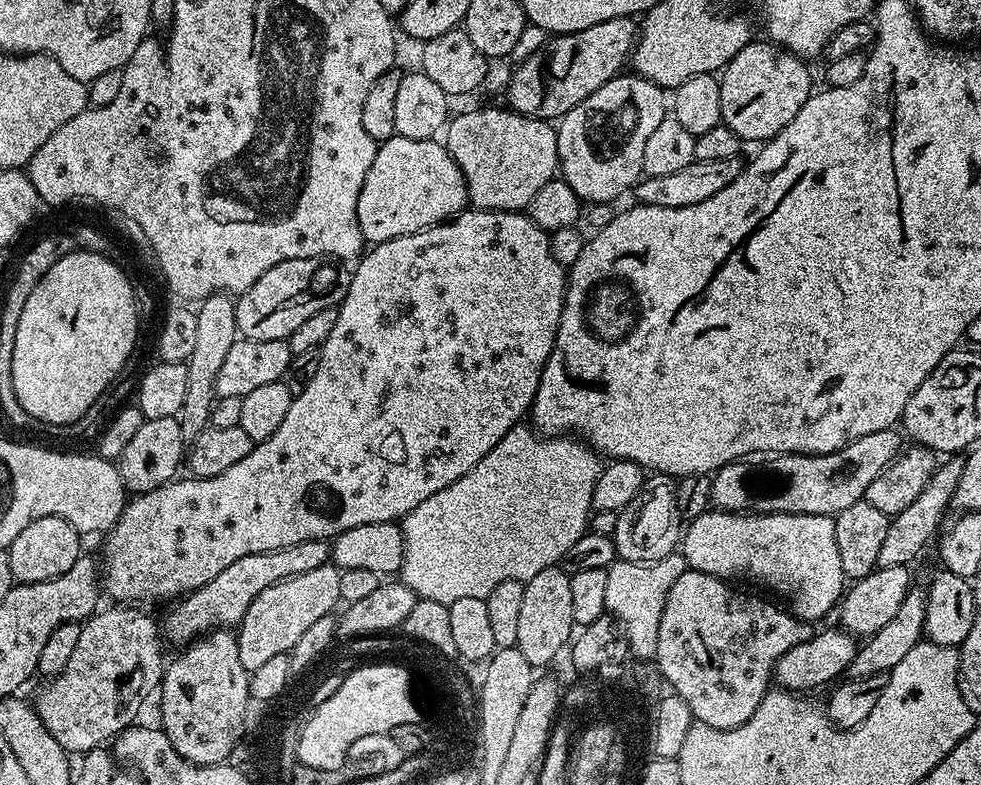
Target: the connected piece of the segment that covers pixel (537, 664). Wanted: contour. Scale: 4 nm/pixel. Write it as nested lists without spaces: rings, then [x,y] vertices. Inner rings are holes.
[[[560,566],[543,568],[525,583],[518,621],[518,642],[515,648],[522,650],[526,662],[530,662],[532,669],[540,670],[543,664],[550,663],[563,648],[565,651],[569,647],[573,636],[570,575]]]

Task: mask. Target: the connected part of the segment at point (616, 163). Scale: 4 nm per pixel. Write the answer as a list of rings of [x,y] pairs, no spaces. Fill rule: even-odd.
[[[635,74],[616,76],[560,117],[556,128],[559,175],[582,202],[604,204],[618,199],[641,179],[646,141],[665,118],[665,89]]]

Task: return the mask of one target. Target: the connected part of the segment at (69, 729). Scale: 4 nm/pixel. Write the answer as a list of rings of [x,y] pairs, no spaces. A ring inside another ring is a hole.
[[[112,606],[116,608],[108,608],[97,611],[95,614],[83,621],[80,629],[80,637],[78,638],[78,646],[74,646],[74,654],[70,654],[70,662],[66,662],[66,666],[58,673],[57,676],[51,677],[47,681],[48,684],[34,699],[34,707],[38,718],[42,718],[42,726],[46,726],[46,730],[50,730],[50,734],[54,734],[54,738],[58,738],[58,746],[62,746],[70,754],[83,754],[92,748],[98,748],[107,745],[116,739],[125,728],[133,727],[136,715],[140,712],[140,707],[144,704],[144,695],[147,692],[155,693],[160,687],[160,682],[164,678],[164,670],[166,667],[166,655],[160,649],[160,636],[162,640],[162,628],[156,625],[156,620],[148,612],[143,612],[140,606]]]

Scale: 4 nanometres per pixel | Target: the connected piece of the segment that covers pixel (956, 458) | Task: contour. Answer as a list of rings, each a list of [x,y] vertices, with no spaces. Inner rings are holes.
[[[960,454],[953,455],[951,458],[939,465],[936,471],[926,482],[922,494],[906,506],[897,516],[891,517],[888,529],[886,530],[886,539],[882,541],[882,551],[878,554],[879,567],[886,566],[908,566],[911,560],[927,546],[928,543],[935,541],[938,536],[938,529],[941,527],[940,519],[944,516],[944,511],[949,511],[954,490],[958,486],[958,478],[962,478],[964,469],[964,456]]]

